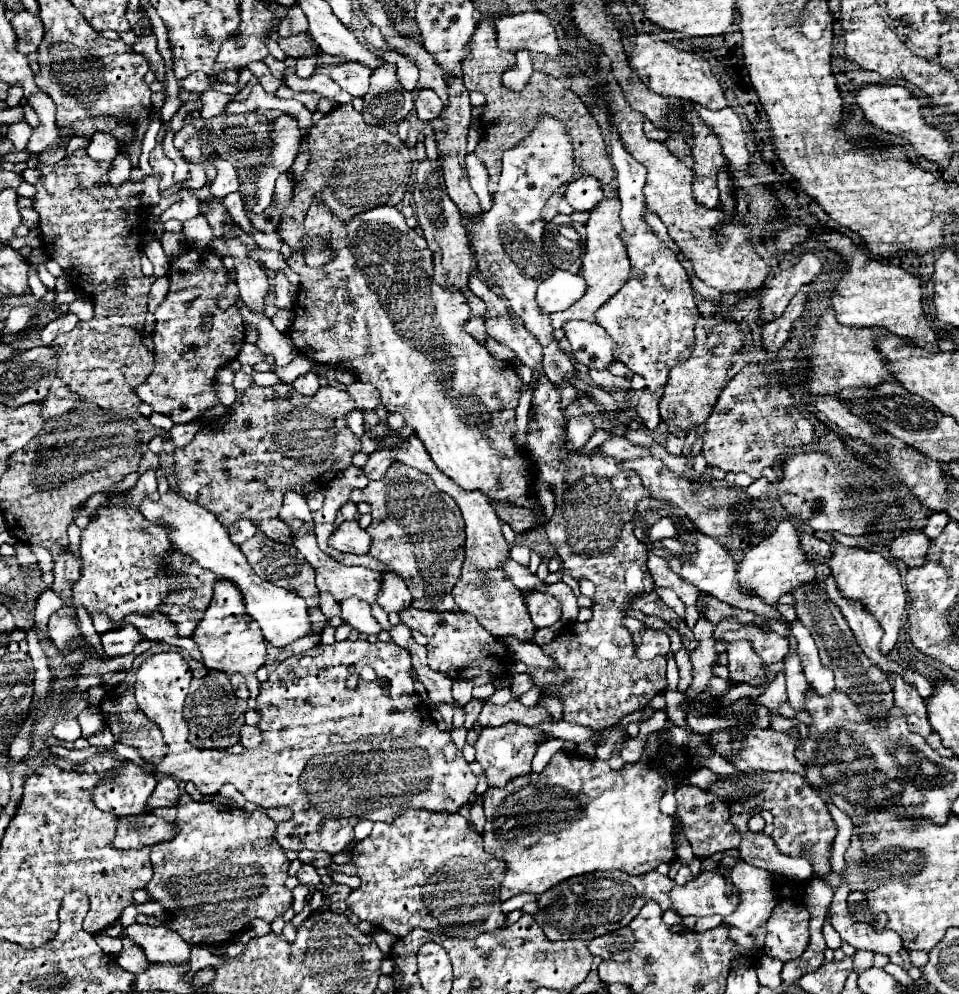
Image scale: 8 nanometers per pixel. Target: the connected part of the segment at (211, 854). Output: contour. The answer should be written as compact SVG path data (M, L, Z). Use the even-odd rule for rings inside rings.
M182 793L180 795L180 801L176 805L176 811L178 811L178 817L176 817L176 825L178 825L178 835L170 841L164 841L164 843L158 843L152 847L152 867L154 867L154 877L152 881L148 883L148 893L152 895L154 901L158 901L164 909L168 909L170 913L174 913L174 921L170 923L174 927L174 931L180 931L180 937L192 945L220 945L220 943L226 943L232 939L232 935L240 933L244 927L248 927L254 919L264 919L266 923L272 923L274 919L282 917L290 907L292 907L292 893L290 889L284 885L286 877L288 877L288 863L282 863L282 865L276 865L276 839L274 839L274 821L264 813L264 811L252 811L252 813L244 813L244 809L216 809L210 801L194 801L188 793Z

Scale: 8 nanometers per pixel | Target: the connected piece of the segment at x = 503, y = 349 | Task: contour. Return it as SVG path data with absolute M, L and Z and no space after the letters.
M491 337L486 339L485 347L488 349L490 354L498 360L509 362L513 359L512 350Z

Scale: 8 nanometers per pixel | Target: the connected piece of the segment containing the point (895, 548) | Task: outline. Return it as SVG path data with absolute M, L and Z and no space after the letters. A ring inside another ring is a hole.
M922 529L902 531L902 535L890 543L892 555L896 559L902 559L908 567L924 563L924 555L928 547L930 547L930 537Z

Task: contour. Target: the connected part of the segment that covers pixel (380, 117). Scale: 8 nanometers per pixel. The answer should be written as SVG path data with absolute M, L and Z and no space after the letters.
M386 63L384 67L376 69L370 79L370 89L364 95L364 109L362 109L364 121L368 125L388 125L404 119L412 109L414 109L414 97L396 79L396 63Z

